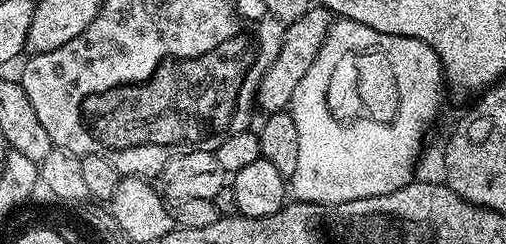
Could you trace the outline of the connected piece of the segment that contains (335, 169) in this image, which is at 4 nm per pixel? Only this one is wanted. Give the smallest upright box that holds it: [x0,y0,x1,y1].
[289,18,445,205]

